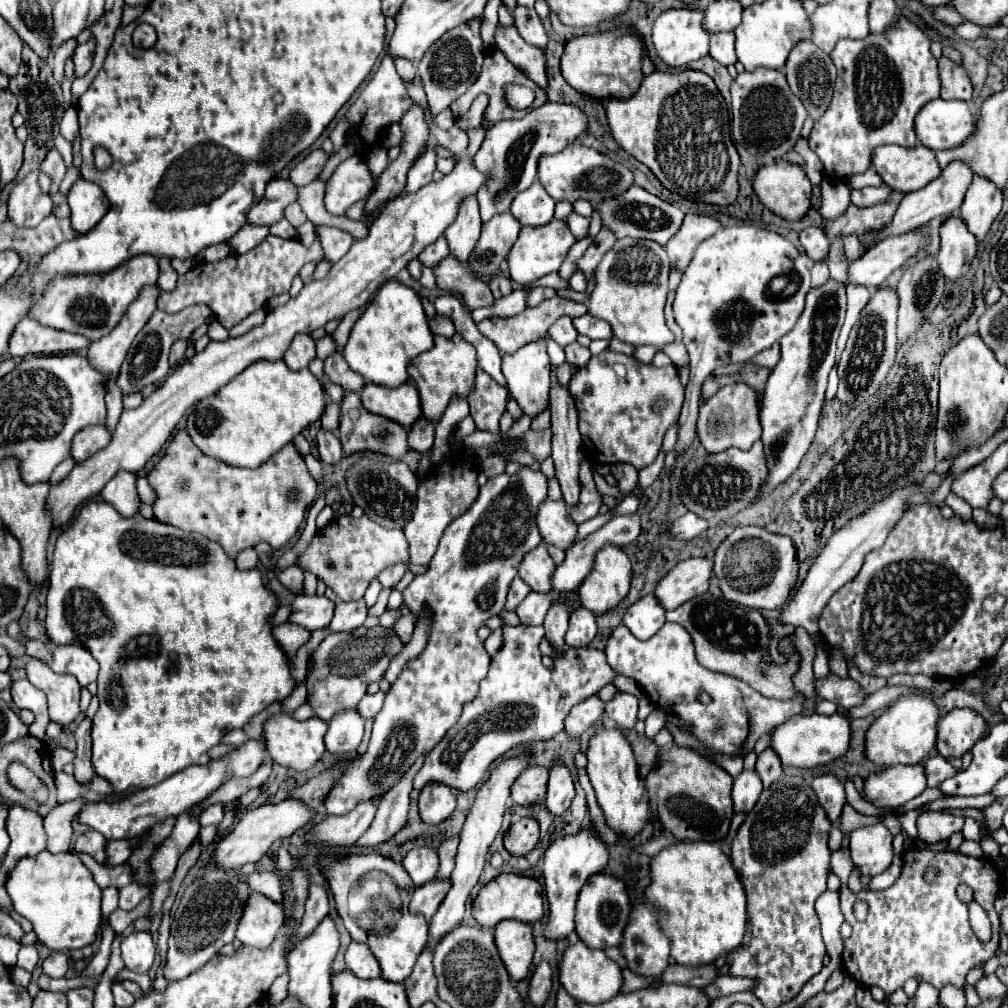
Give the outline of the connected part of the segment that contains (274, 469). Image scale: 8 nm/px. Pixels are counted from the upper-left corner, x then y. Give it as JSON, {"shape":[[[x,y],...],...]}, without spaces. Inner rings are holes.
{"shape":[[[185,429],[175,433],[163,459],[147,479],[157,491],[157,501],[153,505],[157,521],[175,525],[185,531],[203,533],[205,537],[223,545],[223,549],[227,549],[229,557],[233,559],[241,549],[253,547],[259,541],[267,541],[273,549],[287,545],[297,535],[301,523],[305,521],[307,509],[317,497],[317,481],[313,479],[303,457],[295,451],[293,445],[287,445],[287,449],[275,453],[275,457],[271,457],[271,461],[263,463],[259,469],[237,469],[211,455],[205,455],[197,445],[193,445]]]}

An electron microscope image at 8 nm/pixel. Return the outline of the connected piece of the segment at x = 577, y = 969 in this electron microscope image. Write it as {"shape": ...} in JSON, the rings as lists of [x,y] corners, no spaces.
{"shape":[[[579,941],[575,945],[569,945],[563,953],[559,965],[559,983],[573,999],[579,999],[589,1005],[599,1005],[619,993],[623,979],[621,979],[621,967],[615,961],[611,961],[603,951],[589,949],[587,945],[583,945],[583,941]]]}

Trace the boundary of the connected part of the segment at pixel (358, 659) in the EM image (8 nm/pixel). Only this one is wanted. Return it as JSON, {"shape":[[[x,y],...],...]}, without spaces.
{"shape":[[[357,627],[347,633],[329,633],[323,643],[309,655],[315,657],[315,667],[309,673],[307,701],[313,707],[315,715],[323,721],[331,721],[335,713],[355,709],[363,699],[367,685],[381,681],[391,659],[401,653],[405,643],[397,637],[393,627]]]}

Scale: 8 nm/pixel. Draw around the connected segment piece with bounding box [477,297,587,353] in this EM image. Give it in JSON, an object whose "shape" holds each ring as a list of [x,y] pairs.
{"shape":[[[553,297],[553,299],[547,299],[543,303],[539,303],[537,307],[529,307],[525,309],[523,313],[519,315],[513,315],[513,317],[487,317],[483,319],[481,323],[477,323],[477,329],[489,337],[501,353],[513,353],[515,349],[523,347],[525,343],[531,343],[531,341],[537,341],[541,337],[547,335],[547,329],[561,317],[561,315],[567,315],[567,317],[579,317],[587,313],[587,307],[583,303],[577,303],[577,301],[571,301],[571,299],[563,299],[563,297]]]}

